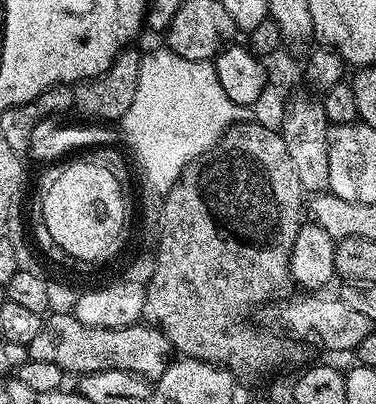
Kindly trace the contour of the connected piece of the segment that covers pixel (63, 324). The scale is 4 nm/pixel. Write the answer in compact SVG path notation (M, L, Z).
M62 310L54 311L42 319L39 335L28 346L31 360L52 362L66 374L77 372L78 377L83 377L103 370L123 370L144 376L150 382L160 378L175 356L173 343L150 324L138 322L122 328L83 326L83 322L79 322L73 313Z

